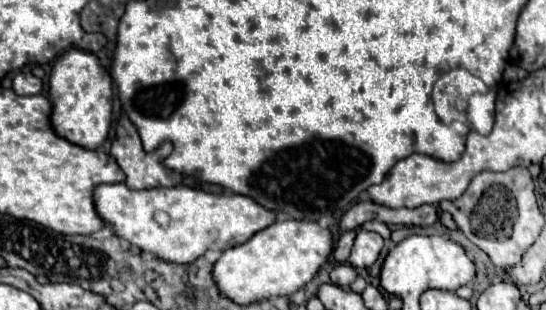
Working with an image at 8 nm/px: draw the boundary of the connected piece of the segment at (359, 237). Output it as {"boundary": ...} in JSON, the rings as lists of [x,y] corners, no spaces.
{"boundary":[[[358,229],[348,263],[352,267],[356,267],[356,269],[370,267],[378,259],[382,245],[384,245],[384,239],[378,233],[370,233],[370,231]]]}

